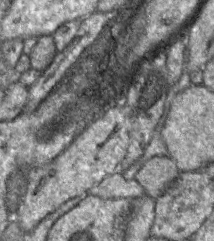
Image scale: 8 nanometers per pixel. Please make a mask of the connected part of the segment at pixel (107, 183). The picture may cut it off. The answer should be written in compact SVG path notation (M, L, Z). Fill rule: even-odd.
M114 172L89 189L88 194L101 198L136 199L145 194L145 189L134 179L126 179L122 173Z

